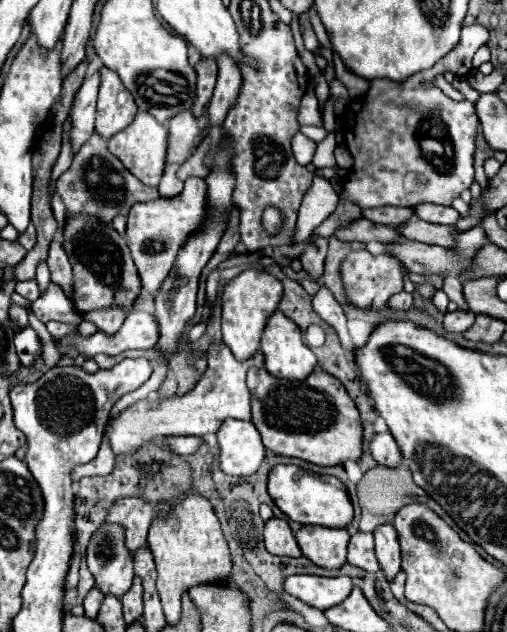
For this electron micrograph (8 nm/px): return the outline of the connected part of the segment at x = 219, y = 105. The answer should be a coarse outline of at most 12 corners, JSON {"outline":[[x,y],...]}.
{"outline":[[228,54],[218,56],[218,80],[208,104],[212,126],[220,126],[236,102],[240,70]]}

